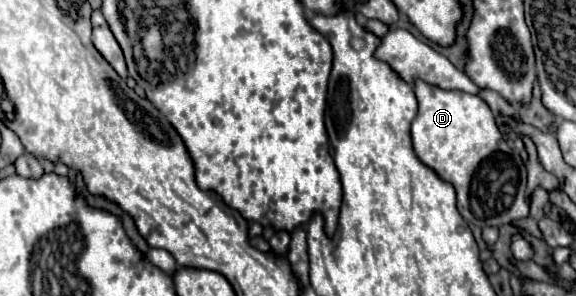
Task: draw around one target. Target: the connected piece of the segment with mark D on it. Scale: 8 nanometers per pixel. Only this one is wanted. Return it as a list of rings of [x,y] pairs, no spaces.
[[[421,79],[413,83],[419,113],[411,125],[411,139],[417,157],[431,167],[441,179],[449,181],[457,193],[457,209],[461,217],[477,227],[501,227],[511,223],[513,219],[521,219],[529,215],[529,205],[525,201],[527,189],[527,171],[523,159],[507,145],[503,135],[497,129],[495,115],[489,105],[479,95],[469,95],[457,89],[441,89],[437,85],[429,85]]]

